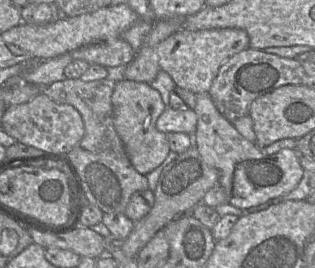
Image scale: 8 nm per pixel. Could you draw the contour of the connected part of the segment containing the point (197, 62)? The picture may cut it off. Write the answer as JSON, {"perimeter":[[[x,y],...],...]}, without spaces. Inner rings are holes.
{"perimeter":[[[242,29],[178,30],[157,46],[160,70],[174,80],[177,87],[193,93],[208,93],[220,67],[233,55],[249,47],[249,37]]]}

